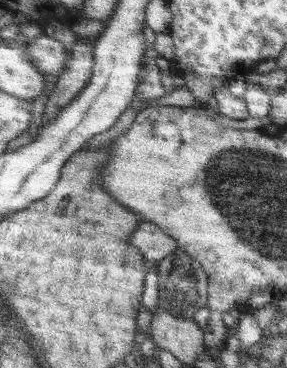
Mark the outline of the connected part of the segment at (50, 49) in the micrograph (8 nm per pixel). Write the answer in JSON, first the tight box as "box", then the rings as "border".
{"box":[25,35,70,75],"border":[[[47,35],[29,39],[25,52],[41,73],[51,75],[59,74],[70,56],[70,50],[61,41]]]}

